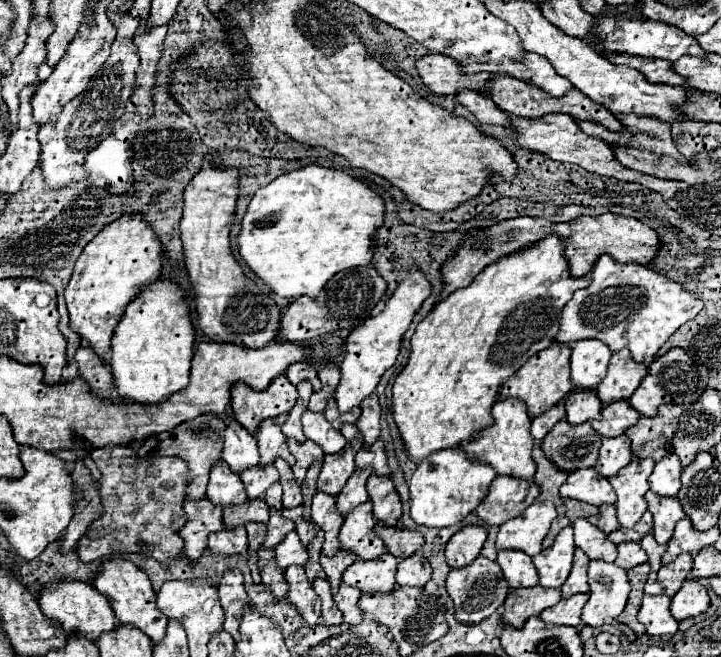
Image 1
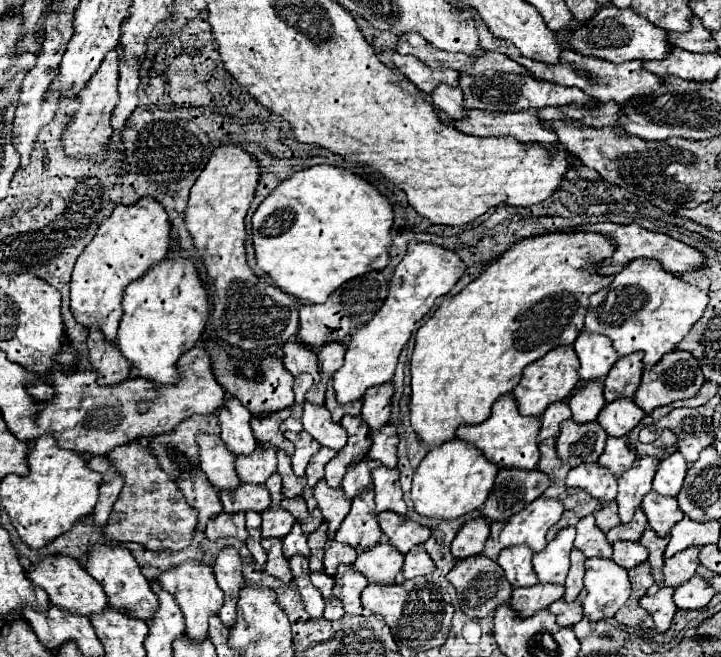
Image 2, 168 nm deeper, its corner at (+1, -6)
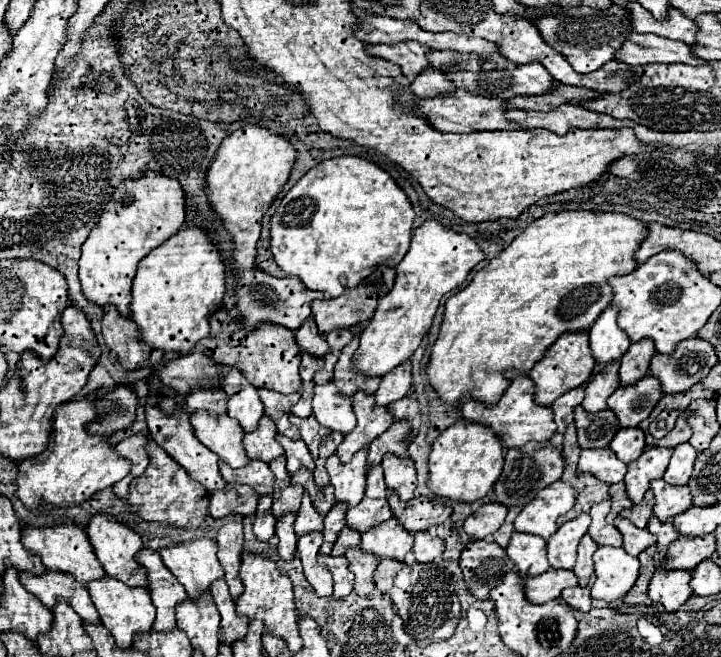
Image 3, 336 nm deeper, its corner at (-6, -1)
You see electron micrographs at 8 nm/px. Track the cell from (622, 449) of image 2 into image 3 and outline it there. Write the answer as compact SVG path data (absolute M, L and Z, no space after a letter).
M639 427L619 429L609 447L613 449L613 453L615 453L621 461L631 463L631 461L635 461L635 459L643 453L643 449L645 449L645 433L643 433Z

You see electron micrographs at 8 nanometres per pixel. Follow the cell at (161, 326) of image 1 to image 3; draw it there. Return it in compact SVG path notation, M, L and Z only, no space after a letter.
M185 223L163 245L155 247L141 259L133 281L131 317L141 329L141 339L153 349L161 349L167 357L187 355L197 341L209 333L209 317L219 309L225 295L225 263L209 239L209 235L197 223Z

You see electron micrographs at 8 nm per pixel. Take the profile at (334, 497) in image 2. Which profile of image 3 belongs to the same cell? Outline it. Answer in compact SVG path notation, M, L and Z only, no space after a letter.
M367 445L359 449L349 463L339 463L337 455L327 459L327 471L331 485L335 487L337 501L345 501L355 507L365 495L365 473L367 473Z

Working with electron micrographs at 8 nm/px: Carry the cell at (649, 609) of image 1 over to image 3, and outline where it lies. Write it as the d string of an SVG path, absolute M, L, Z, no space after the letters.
M661 561L649 583L649 597L665 607L665 611L677 611L693 593L689 587L691 571L687 569L665 569Z

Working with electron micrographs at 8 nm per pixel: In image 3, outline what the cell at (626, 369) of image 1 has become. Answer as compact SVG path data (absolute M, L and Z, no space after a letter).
M641 339L637 343L631 343L627 353L621 359L621 383L633 385L649 371L649 361L655 355L655 343L651 339Z

